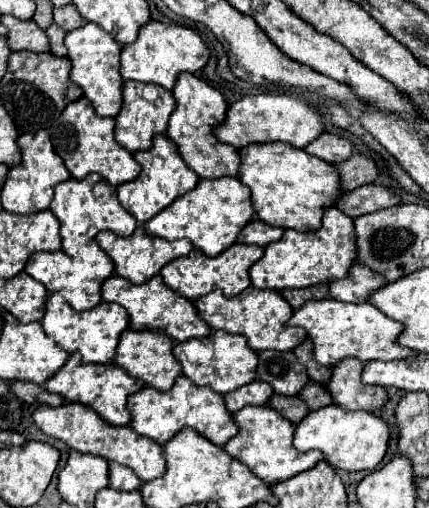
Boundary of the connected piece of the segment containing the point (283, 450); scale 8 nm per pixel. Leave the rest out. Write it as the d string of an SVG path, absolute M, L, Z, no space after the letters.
M244 407L240 413L234 415L234 421L240 427L240 433L232 437L226 443L226 453L230 453L234 459L242 461L256 477L260 477L264 483L274 485L278 481L286 481L306 469L312 469L316 463L324 461L324 455L320 451L308 451L300 453L294 445L294 425L278 415L272 407Z

